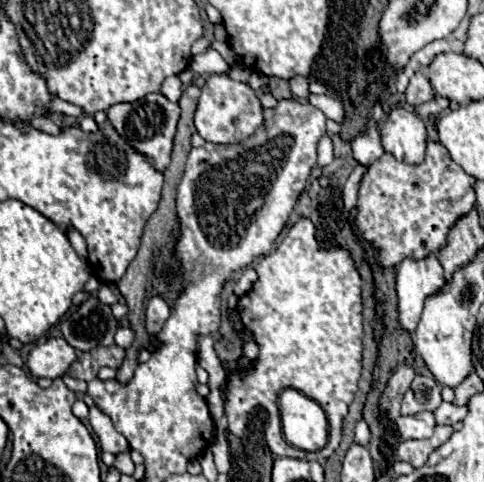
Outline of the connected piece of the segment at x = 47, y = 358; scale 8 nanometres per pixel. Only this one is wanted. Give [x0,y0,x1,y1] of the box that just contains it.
[28,337,78,377]

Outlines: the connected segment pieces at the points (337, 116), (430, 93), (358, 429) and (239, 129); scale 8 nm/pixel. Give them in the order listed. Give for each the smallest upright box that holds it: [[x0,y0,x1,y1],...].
[[308,95,344,123],[406,71,434,107],[354,419,371,445],[196,75,264,143]]

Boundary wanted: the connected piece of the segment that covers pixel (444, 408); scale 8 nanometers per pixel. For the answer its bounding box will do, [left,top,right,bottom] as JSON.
[434,403,468,425]

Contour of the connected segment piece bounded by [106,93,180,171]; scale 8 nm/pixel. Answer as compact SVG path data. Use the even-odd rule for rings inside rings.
M150 93L146 97L142 97L136 103L118 103L112 105L106 111L110 123L114 125L114 129L140 153L148 155L156 169L164 171L170 163L170 153L172 153L172 139L176 133L176 123L180 119L180 107L178 103L168 101L162 93Z

